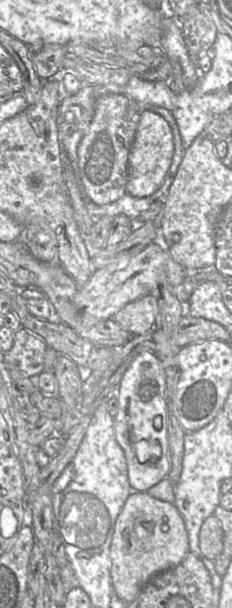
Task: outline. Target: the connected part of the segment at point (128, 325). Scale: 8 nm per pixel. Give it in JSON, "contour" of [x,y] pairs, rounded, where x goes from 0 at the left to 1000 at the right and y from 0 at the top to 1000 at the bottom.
{"contour":[[[651,484],[543,500],[483,523],[569,551],[621,551],[668,535],[677,495]]]}

